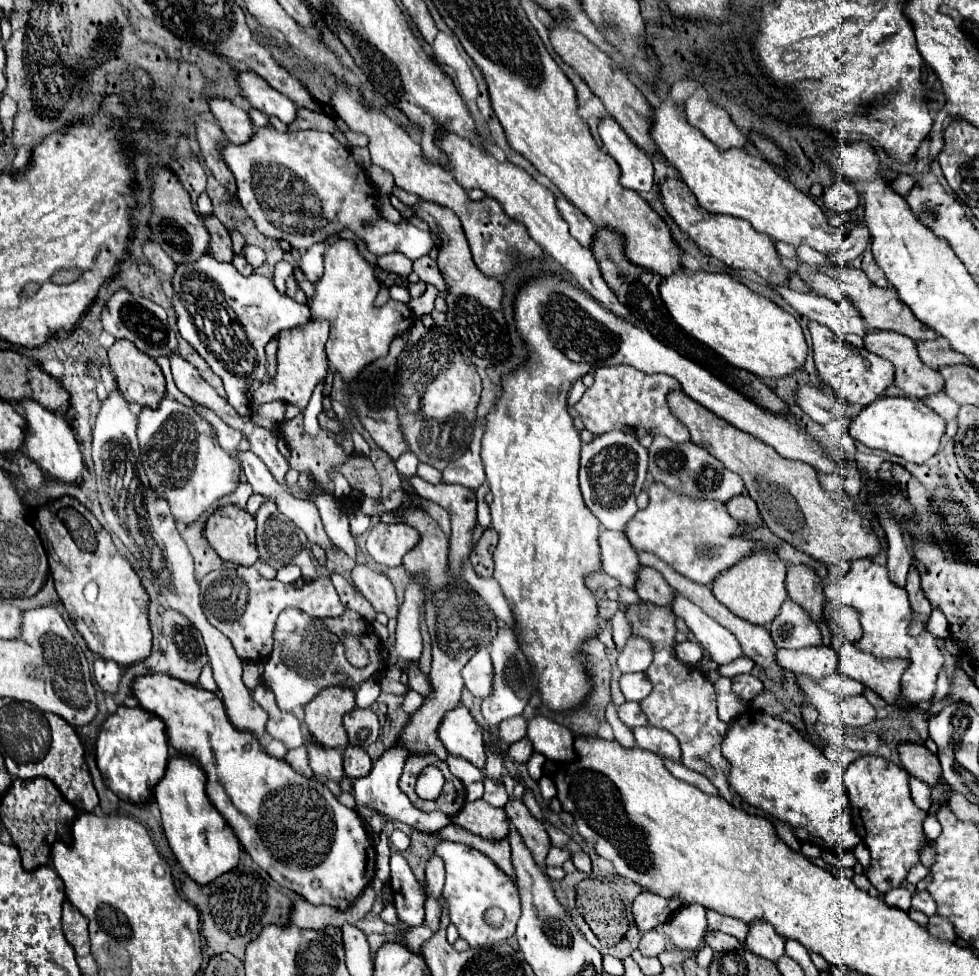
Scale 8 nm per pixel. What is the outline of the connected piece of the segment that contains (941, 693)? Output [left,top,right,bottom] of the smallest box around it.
[933,668,950,702]

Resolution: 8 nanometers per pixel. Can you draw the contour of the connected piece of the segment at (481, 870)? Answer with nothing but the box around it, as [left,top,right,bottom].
[434,842,520,948]

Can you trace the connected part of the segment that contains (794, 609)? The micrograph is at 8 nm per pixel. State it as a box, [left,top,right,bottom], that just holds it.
[770,600,822,648]

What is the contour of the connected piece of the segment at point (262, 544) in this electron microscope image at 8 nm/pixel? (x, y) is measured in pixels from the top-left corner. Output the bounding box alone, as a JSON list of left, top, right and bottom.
[256,498,318,580]

